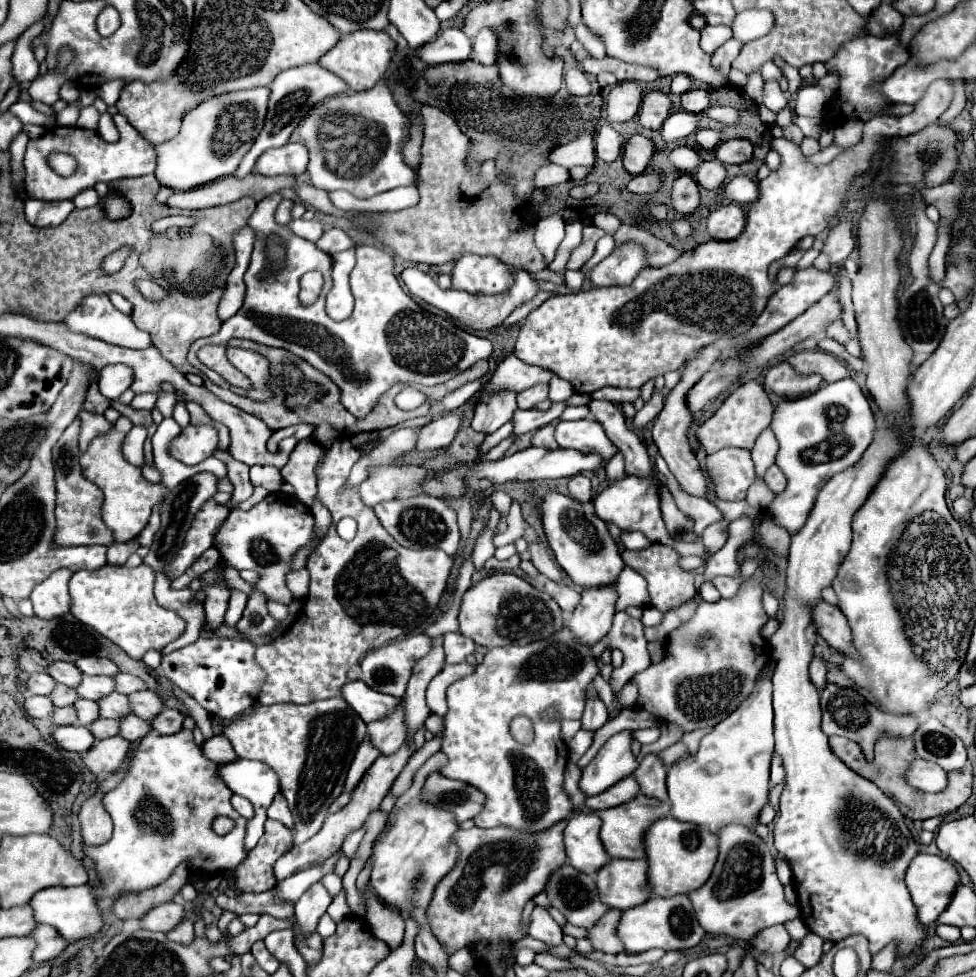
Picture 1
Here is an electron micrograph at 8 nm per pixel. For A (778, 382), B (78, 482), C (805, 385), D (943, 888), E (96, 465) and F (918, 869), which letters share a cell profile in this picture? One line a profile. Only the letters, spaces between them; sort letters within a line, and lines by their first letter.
A C
B
D F
E

